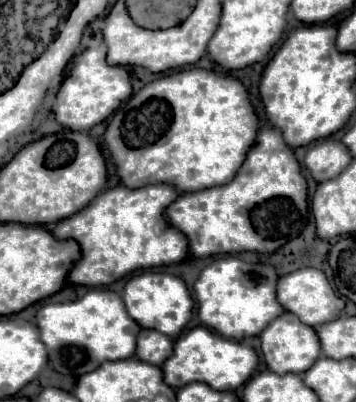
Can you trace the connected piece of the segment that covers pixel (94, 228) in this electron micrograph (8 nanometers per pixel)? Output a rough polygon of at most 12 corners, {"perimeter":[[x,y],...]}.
{"perimeter":[[117,185],[59,221],[81,259],[69,281],[107,287],[183,261],[163,219],[177,191]]}

